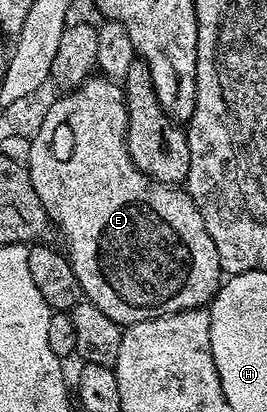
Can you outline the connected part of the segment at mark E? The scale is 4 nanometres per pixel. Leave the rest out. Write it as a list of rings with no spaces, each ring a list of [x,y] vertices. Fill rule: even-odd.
[[[93,75],[83,81],[77,89],[57,96],[56,102],[42,122],[38,133],[30,140],[30,155],[27,159],[30,183],[34,183],[34,191],[38,191],[38,199],[42,199],[42,207],[46,207],[46,215],[53,226],[60,228],[64,241],[68,244],[66,256],[74,267],[74,275],[78,275],[78,283],[82,283],[85,298],[91,301],[98,311],[110,315],[114,323],[122,327],[142,323],[146,319],[158,319],[166,315],[174,315],[182,311],[205,308],[215,297],[222,284],[222,270],[218,263],[218,250],[214,248],[214,239],[210,239],[210,231],[206,231],[206,223],[202,223],[202,215],[192,202],[192,196],[183,188],[155,181],[150,175],[138,171],[138,167],[128,154],[128,112],[124,102],[124,90],[110,77]]]

